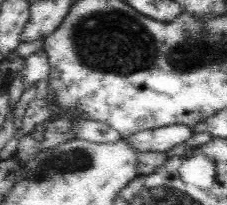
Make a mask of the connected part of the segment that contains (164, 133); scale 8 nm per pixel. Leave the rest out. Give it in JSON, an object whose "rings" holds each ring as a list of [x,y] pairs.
{"rings":[[[171,124],[153,130],[144,130],[130,137],[126,141],[139,152],[167,152],[178,144],[186,142],[194,134],[186,124]]]}

